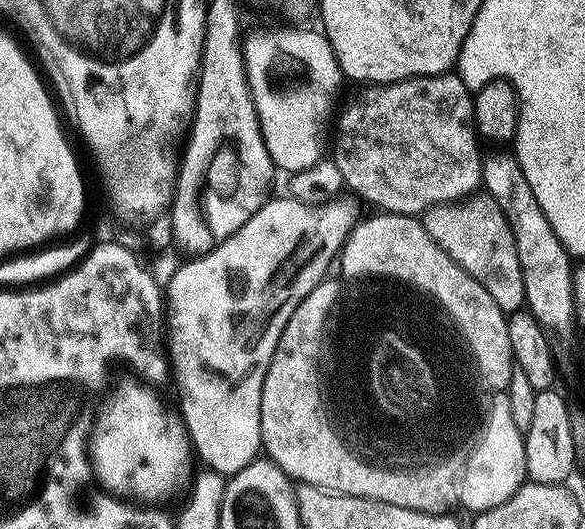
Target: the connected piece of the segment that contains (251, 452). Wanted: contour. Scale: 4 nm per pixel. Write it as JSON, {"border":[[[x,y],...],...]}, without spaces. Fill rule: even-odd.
{"border":[[[292,195],[285,197],[274,196],[239,227],[239,231],[232,233],[225,241],[218,241],[217,246],[209,253],[202,253],[194,256],[191,261],[178,264],[177,270],[171,277],[167,286],[167,360],[171,366],[171,377],[177,380],[177,393],[181,396],[181,417],[185,420],[185,429],[189,432],[189,437],[193,440],[193,445],[197,448],[199,456],[205,460],[204,464],[222,475],[232,475],[243,467],[247,467],[262,452],[261,443],[261,392],[265,376],[269,370],[271,359],[275,355],[275,347],[291,319],[295,315],[295,307],[311,295],[313,288],[326,280],[329,264],[334,264],[335,258],[341,252],[341,246],[345,243],[345,238],[353,230],[355,216],[353,209],[347,202],[336,200],[333,204],[322,207],[310,207],[301,201],[297,201]]]}

